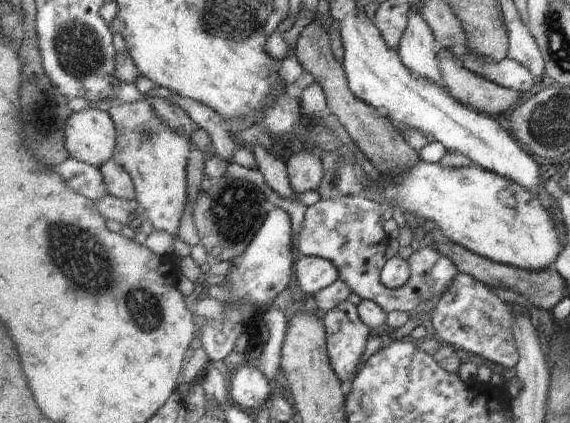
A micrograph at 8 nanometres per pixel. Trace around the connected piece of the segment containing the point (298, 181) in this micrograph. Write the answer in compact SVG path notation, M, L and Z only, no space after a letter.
M308 149L295 152L287 163L292 179L293 188L297 193L317 190L323 177L323 164L321 158L317 157Z

